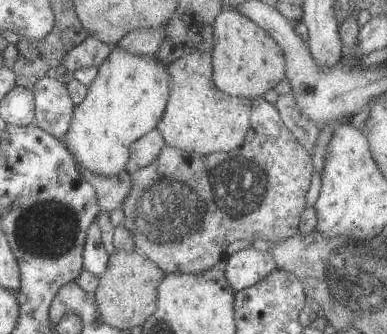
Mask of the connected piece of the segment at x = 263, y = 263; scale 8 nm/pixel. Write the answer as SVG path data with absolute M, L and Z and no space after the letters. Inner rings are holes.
M248 247L226 258L226 274L235 292L257 285L279 269L271 251L264 252Z

